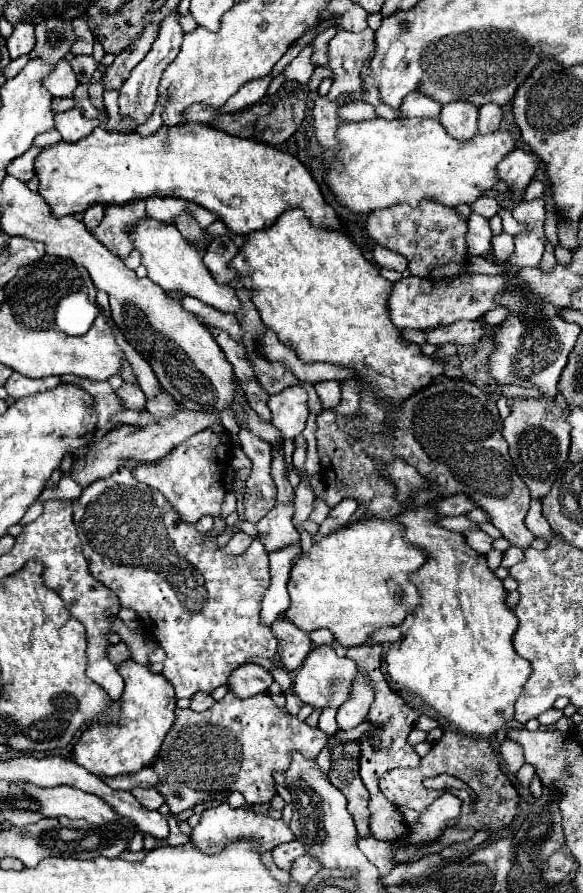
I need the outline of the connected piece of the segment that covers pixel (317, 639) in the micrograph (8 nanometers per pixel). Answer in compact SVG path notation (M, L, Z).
M327 629L311 631L309 637L311 637L311 643L313 643L315 647L319 647L319 645L331 645L331 643L333 643L333 635L331 635Z

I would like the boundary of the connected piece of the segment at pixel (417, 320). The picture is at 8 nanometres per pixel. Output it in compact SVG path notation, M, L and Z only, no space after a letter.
M463 273L463 277L455 277L455 281L441 281L439 285L431 285L429 281L423 281L419 277L407 277L393 285L393 291L389 297L389 315L399 329L409 327L409 329L421 329L421 331L435 329L435 325L451 325L451 321L479 319L489 309L497 307L495 295L507 285L509 281L503 275L483 275L483 273Z

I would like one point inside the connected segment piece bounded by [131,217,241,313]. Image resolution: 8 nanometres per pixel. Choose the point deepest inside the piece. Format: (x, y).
(171, 261)

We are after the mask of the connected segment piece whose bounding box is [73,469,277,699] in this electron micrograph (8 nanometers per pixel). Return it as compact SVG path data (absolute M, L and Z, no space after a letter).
M119 469L117 473L113 473L111 477L107 479L99 479L95 483L91 483L87 489L83 489L81 497L77 501L73 501L73 521L77 525L77 533L81 537L81 543L83 543L83 555L85 559L89 561L91 565L91 575L101 581L105 587L113 589L121 601L121 607L129 607L137 613L137 617L147 625L147 629L153 633L153 637L157 639L159 647L165 651L165 661L163 661L163 675L165 679L173 685L175 689L175 697L177 699L191 699L197 691L205 691L205 693L213 693L217 687L225 685L229 675L241 667L241 665L247 665L253 657L267 657L267 659L273 659L273 655L277 653L277 641L271 633L269 627L263 627L259 623L259 609L261 609L261 597L263 593L267 591L269 587L269 559L267 559L267 553L263 551L263 545L259 545L259 541L255 539L251 543L251 547L245 551L245 555L241 557L229 557L227 553L223 553L223 547L217 547L215 539L209 539L207 535L199 533L195 529L195 525L189 525L185 521L179 519L179 515L167 507L161 511L161 505L163 505L163 495L143 483L139 483L129 469Z

